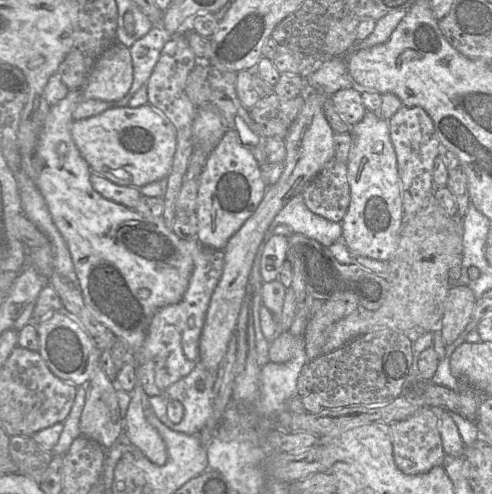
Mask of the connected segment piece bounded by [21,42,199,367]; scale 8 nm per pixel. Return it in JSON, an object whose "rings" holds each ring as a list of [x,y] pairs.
{"rings":[[[115,42],[96,60],[84,84],[50,106],[39,133],[35,153],[23,155],[22,170],[33,179],[43,196],[50,215],[62,235],[71,255],[77,285],[84,302],[94,317],[122,340],[132,354],[135,367],[135,354],[141,348],[153,315],[161,308],[179,302],[189,284],[193,271],[193,252],[198,240],[183,240],[169,229],[162,218],[139,214],[121,204],[105,199],[96,192],[89,180],[91,171],[71,137],[71,125],[75,107],[86,100],[96,99],[105,102],[118,101],[129,91],[133,81],[133,66],[130,49]]]}

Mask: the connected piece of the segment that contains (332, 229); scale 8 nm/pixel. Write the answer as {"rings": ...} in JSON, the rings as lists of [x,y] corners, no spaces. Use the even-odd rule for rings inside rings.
{"rings":[[[302,194],[294,196],[282,208],[271,223],[270,229],[279,224],[285,224],[292,232],[303,234],[326,247],[342,240],[341,223],[329,221],[310,211],[304,203]]]}

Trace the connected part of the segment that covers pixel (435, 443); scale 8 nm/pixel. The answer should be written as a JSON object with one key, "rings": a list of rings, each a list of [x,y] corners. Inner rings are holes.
{"rings":[[[422,407],[414,415],[389,424],[394,460],[404,474],[422,474],[436,466],[442,466],[446,453],[443,449],[438,421],[437,414],[428,407]]]}

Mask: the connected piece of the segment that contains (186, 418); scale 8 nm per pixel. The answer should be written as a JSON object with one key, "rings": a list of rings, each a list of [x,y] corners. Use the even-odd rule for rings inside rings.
{"rings":[[[198,363],[185,377],[173,383],[158,396],[149,396],[148,405],[158,419],[171,430],[188,435],[198,435],[212,413],[213,386],[216,373],[211,373]],[[198,381],[204,383],[204,389],[197,387]],[[177,400],[183,406],[183,418],[177,424],[167,415],[169,401]]]}

